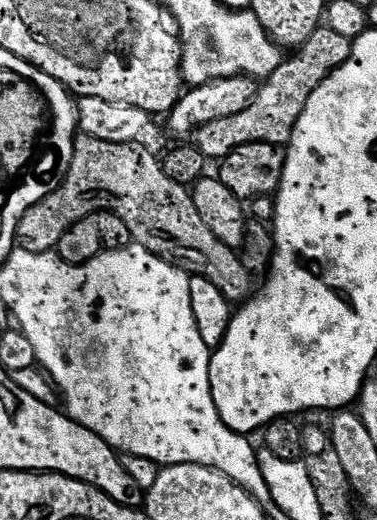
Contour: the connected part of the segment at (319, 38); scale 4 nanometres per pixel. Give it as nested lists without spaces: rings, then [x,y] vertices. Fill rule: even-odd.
[[[319,26],[293,54],[283,59],[281,66],[259,87],[258,93],[248,106],[244,106],[244,110],[238,114],[228,114],[228,118],[216,118],[214,122],[195,129],[193,143],[210,162],[221,162],[225,156],[232,154],[232,150],[236,150],[236,146],[248,146],[252,142],[285,145],[300,114],[304,114],[308,98],[312,98],[312,90],[316,90],[316,86],[320,86],[332,70],[350,57],[351,43],[351,40],[344,38],[344,34],[336,34],[336,30]]]

